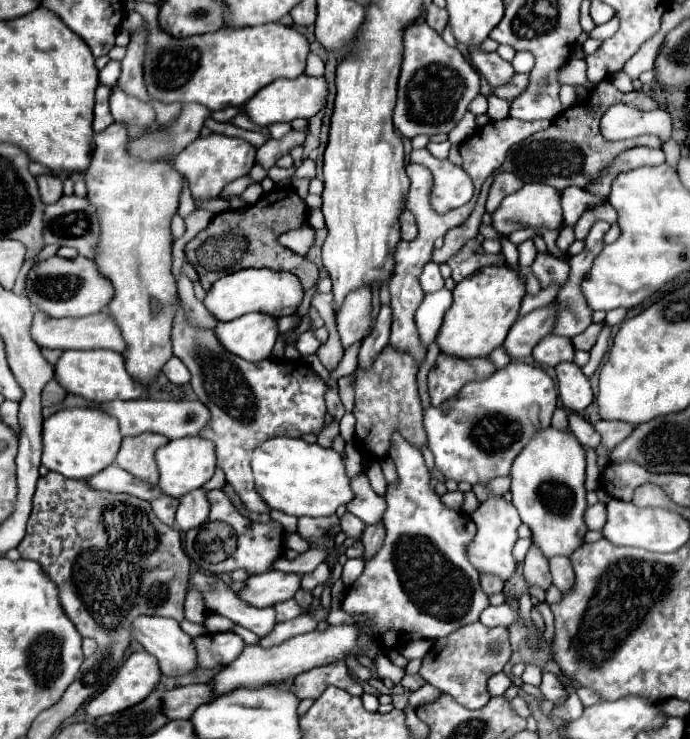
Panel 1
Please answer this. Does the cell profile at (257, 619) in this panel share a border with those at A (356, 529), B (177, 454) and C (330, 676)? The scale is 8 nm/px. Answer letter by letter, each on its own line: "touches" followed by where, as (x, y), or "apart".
A: apart
B: apart
C: apart

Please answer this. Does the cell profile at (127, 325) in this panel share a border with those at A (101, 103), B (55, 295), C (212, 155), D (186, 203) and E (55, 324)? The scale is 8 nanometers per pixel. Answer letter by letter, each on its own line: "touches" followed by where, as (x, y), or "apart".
A: touches (104, 129)
B: touches (108, 279)
C: touches (178, 170)
D: touches (179, 195)
E: touches (118, 327)

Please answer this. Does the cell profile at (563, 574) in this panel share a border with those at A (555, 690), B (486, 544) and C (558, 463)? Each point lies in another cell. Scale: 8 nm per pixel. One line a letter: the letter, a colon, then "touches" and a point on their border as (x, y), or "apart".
A: apart
B: apart
C: touches (558, 555)

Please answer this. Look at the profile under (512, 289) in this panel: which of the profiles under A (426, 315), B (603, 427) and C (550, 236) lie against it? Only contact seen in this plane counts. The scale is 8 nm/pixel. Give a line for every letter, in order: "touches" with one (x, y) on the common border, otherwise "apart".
A: touches (444, 314)
B: apart
C: apart

